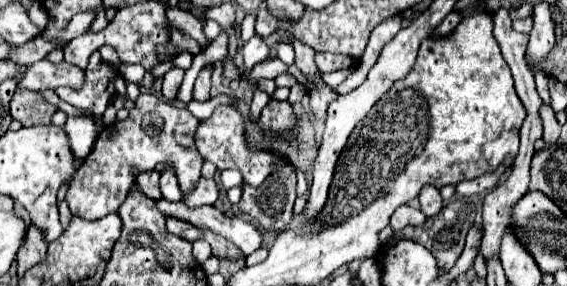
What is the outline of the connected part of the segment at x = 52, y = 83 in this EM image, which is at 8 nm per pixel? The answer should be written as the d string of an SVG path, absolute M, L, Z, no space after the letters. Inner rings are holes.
M47 59L35 63L29 67L27 73L17 83L17 89L29 89L29 91L45 91L45 89L57 89L57 87L73 87L79 89L83 85L85 73L73 65L63 63L49 63Z

